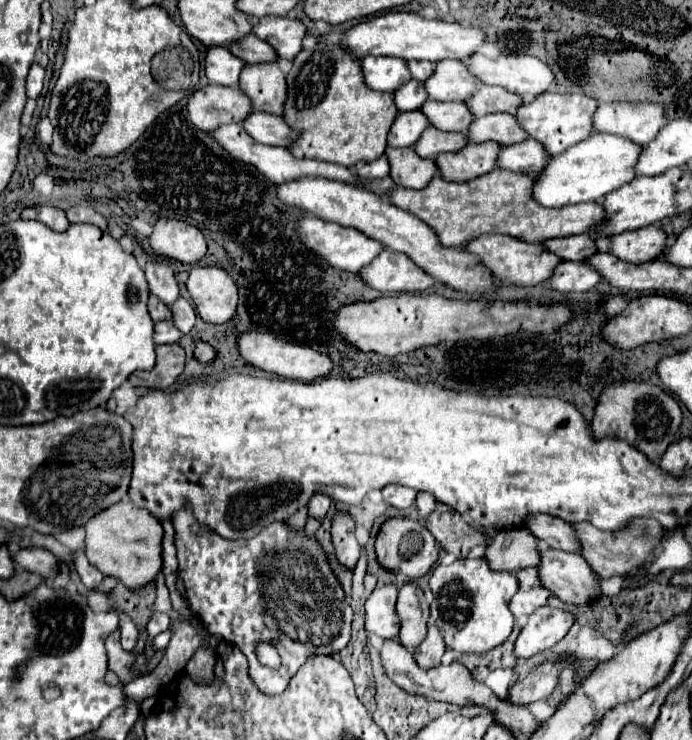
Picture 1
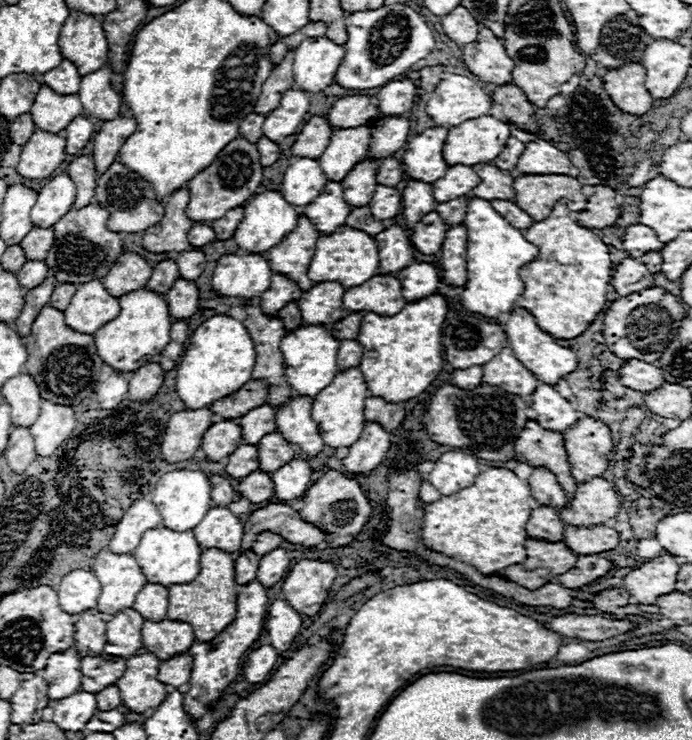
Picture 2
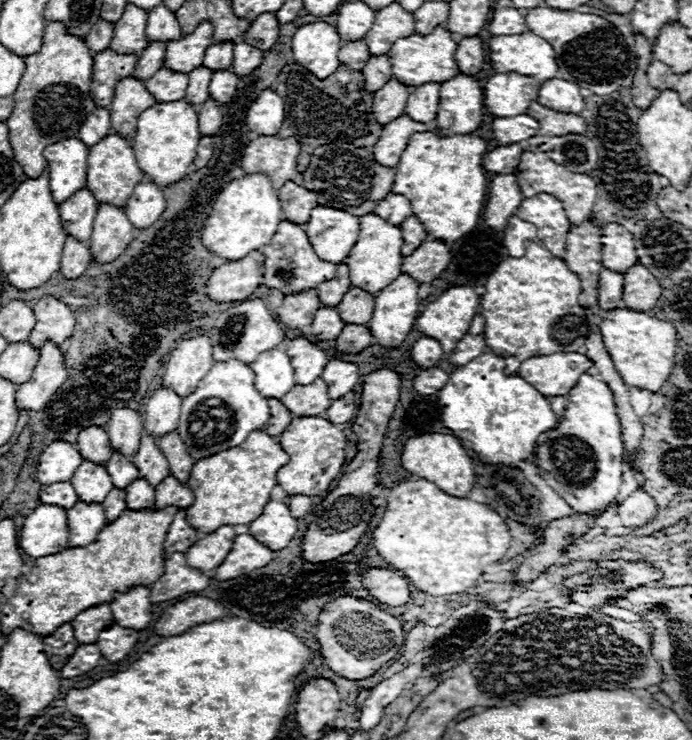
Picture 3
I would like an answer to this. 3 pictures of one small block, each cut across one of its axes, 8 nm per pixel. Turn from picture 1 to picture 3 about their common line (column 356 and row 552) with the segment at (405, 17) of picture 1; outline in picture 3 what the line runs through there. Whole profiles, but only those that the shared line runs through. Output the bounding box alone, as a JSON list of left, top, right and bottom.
[18,506,68,558]

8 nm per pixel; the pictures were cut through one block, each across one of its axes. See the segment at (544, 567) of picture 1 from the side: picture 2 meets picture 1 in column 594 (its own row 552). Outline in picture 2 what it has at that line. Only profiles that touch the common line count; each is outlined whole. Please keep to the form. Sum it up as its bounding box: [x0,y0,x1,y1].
[562,524,620,556]

